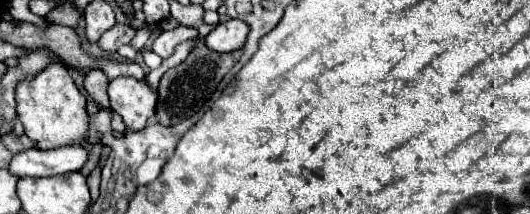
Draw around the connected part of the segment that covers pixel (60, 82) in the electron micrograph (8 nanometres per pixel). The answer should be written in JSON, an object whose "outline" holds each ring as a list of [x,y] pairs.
{"outline":[[[52,62],[38,76],[20,82],[16,88],[16,104],[18,118],[24,124],[24,134],[34,142],[36,148],[54,150],[68,144],[88,146],[86,136],[90,116],[86,112],[86,98],[76,88],[64,62]]]}

